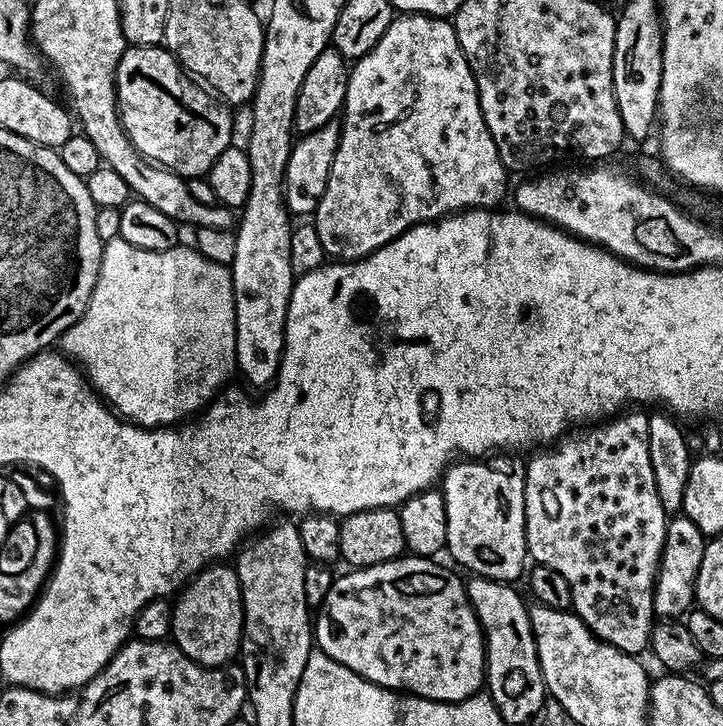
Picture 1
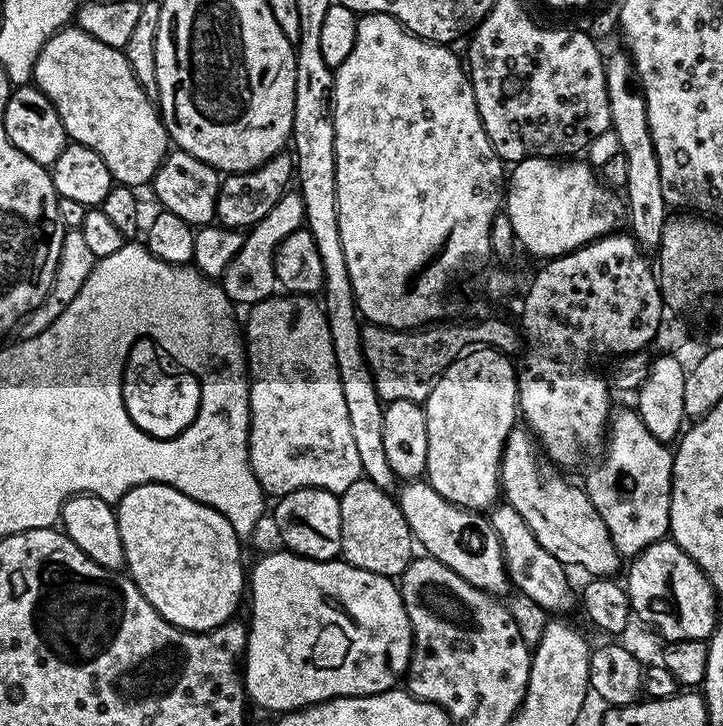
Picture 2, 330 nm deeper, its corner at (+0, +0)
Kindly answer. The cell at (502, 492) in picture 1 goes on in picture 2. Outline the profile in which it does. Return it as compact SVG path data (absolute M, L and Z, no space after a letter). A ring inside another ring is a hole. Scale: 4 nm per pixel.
M493 348L472 349L442 373L422 405L428 439L426 483L460 508L482 512L500 496L501 454L516 426L519 407L516 368L509 360Z

